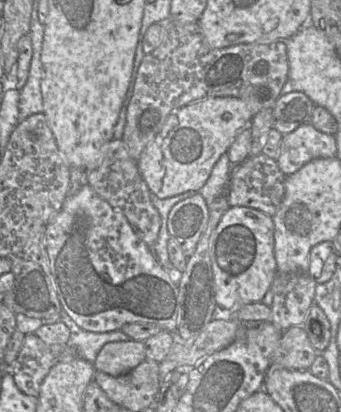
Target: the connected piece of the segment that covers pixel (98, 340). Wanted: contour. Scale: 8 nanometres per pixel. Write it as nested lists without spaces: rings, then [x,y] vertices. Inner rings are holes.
[[[80,329],[71,332],[68,344],[75,349],[78,356],[94,364],[99,352],[106,343],[130,339],[121,330],[99,333]]]

